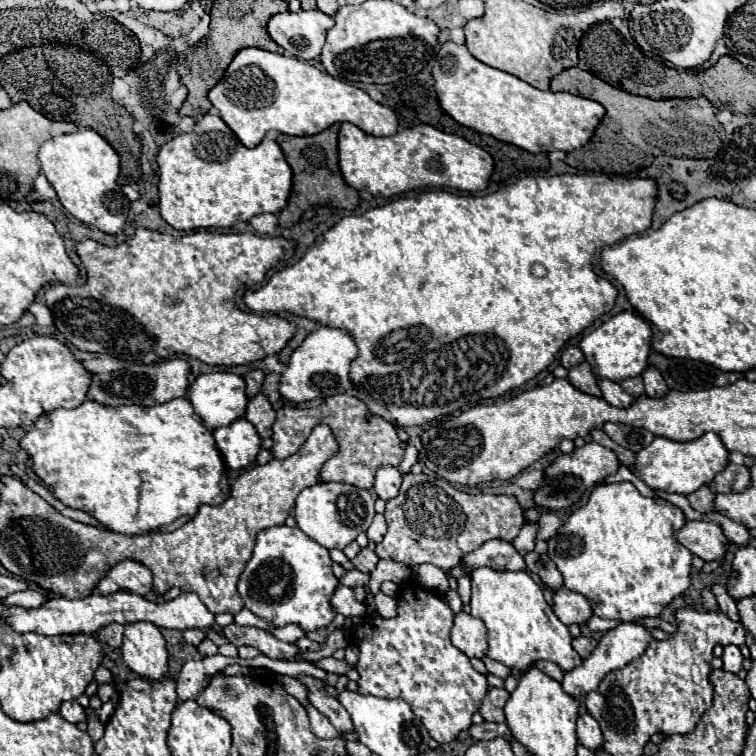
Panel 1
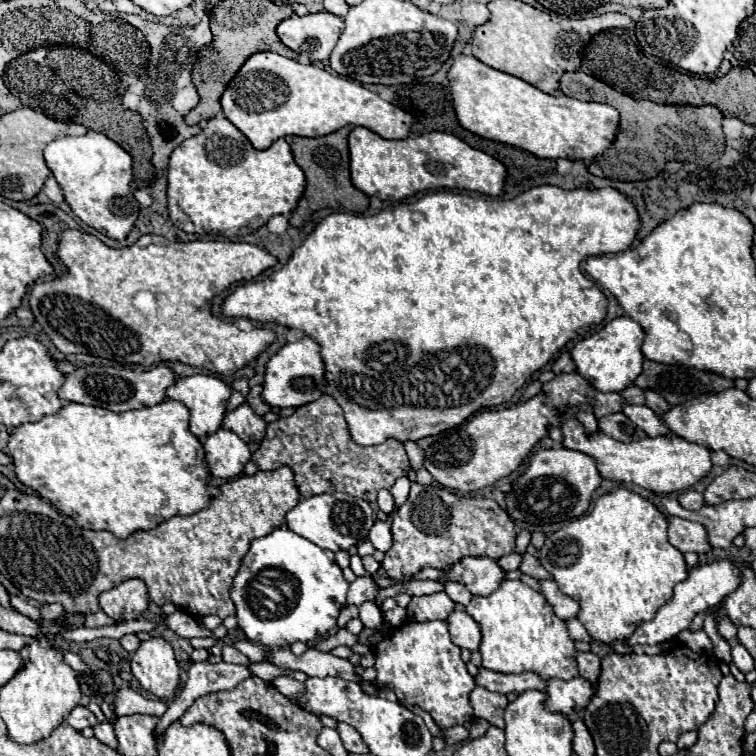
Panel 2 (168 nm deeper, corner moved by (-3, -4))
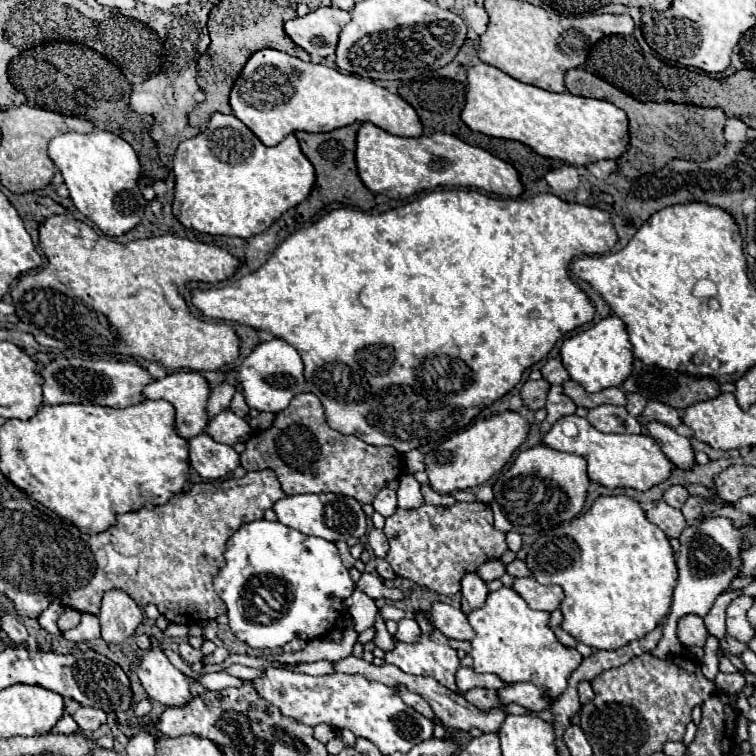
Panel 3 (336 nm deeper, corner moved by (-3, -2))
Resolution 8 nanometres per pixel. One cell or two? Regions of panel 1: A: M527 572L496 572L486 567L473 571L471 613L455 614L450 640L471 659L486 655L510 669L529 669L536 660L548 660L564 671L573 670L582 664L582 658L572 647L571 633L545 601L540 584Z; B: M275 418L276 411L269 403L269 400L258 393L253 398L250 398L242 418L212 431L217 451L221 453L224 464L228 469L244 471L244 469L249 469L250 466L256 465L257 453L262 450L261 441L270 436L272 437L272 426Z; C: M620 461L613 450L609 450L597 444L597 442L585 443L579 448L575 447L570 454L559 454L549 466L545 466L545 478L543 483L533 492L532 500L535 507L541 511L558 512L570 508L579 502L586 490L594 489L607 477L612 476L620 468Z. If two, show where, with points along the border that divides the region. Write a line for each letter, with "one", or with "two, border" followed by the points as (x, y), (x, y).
A: two, border (470, 614), (476, 616), (484, 625), (485, 654)
B: two, border (242, 418), (246, 419), (254, 427), (261, 439)
C: one

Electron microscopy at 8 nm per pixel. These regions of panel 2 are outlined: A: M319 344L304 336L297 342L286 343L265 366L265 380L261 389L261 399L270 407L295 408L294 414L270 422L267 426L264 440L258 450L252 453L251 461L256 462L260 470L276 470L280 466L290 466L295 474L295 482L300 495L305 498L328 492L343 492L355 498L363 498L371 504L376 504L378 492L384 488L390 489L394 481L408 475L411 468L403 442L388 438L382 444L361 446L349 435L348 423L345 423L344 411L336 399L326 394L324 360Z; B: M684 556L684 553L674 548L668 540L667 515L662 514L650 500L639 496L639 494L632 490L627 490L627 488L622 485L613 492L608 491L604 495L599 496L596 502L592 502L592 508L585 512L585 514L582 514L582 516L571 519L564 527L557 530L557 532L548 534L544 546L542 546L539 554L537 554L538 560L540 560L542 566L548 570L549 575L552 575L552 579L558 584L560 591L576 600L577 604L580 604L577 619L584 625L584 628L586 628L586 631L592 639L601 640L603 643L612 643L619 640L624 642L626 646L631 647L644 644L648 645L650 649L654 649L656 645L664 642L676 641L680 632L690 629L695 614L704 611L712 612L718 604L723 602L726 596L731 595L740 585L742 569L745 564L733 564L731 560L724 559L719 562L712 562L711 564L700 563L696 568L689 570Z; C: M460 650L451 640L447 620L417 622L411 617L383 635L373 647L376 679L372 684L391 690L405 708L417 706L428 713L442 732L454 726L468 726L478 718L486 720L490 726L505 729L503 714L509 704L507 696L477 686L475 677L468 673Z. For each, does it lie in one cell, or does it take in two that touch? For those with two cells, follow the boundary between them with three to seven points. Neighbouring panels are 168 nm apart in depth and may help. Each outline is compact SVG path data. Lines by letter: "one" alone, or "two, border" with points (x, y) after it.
A: two, border (325, 394), (314, 401), (295, 408)
B: two, border (689, 570), (672, 589), (671, 598), (655, 615), (650, 620), (640, 622), (622, 641)
C: two, border (476, 684), (469, 693), (469, 701), (475, 718)

